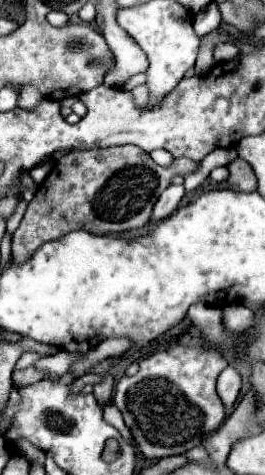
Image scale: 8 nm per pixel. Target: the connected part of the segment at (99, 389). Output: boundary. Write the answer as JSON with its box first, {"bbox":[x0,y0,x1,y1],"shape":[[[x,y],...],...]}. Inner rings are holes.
{"bbox":[93,373,113,405],"shape":[[[103,373],[101,377],[103,377],[103,381],[101,381],[99,385],[95,385],[95,387],[93,387],[93,393],[95,393],[95,399],[97,399],[101,405],[105,405],[105,403],[111,399],[111,391],[113,391],[113,377],[111,377],[109,373]]]}

